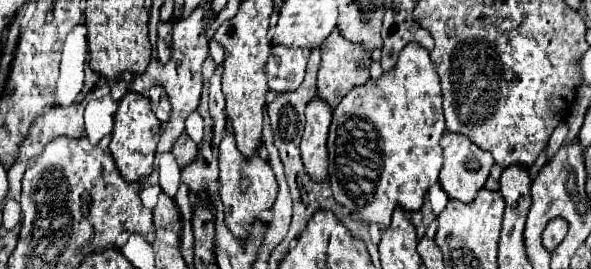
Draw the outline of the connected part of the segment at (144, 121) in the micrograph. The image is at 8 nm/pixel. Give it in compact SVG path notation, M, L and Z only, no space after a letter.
M127 92L121 98L119 108L115 112L115 128L113 128L113 134L111 134L113 138L109 144L109 150L117 164L117 170L121 172L121 176L127 182L137 182L151 174L159 134L161 134L161 122L153 114L149 98L145 98L143 94L137 94L137 92Z

